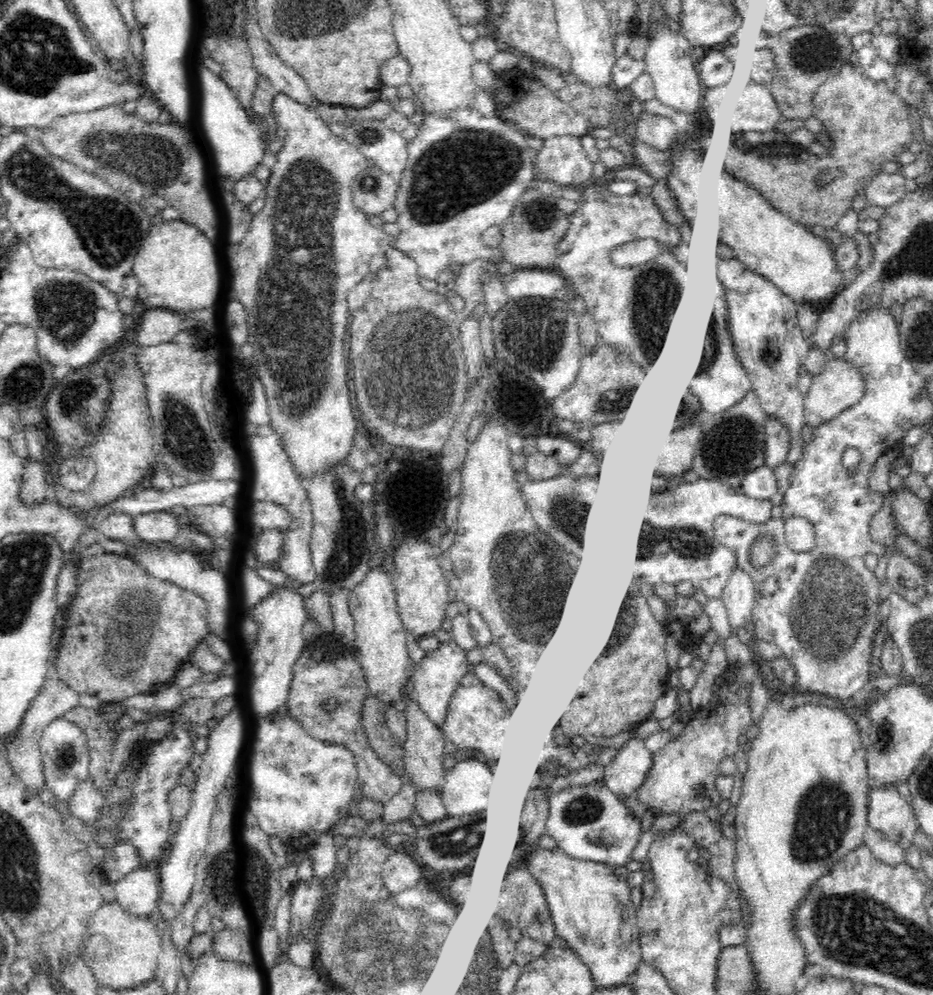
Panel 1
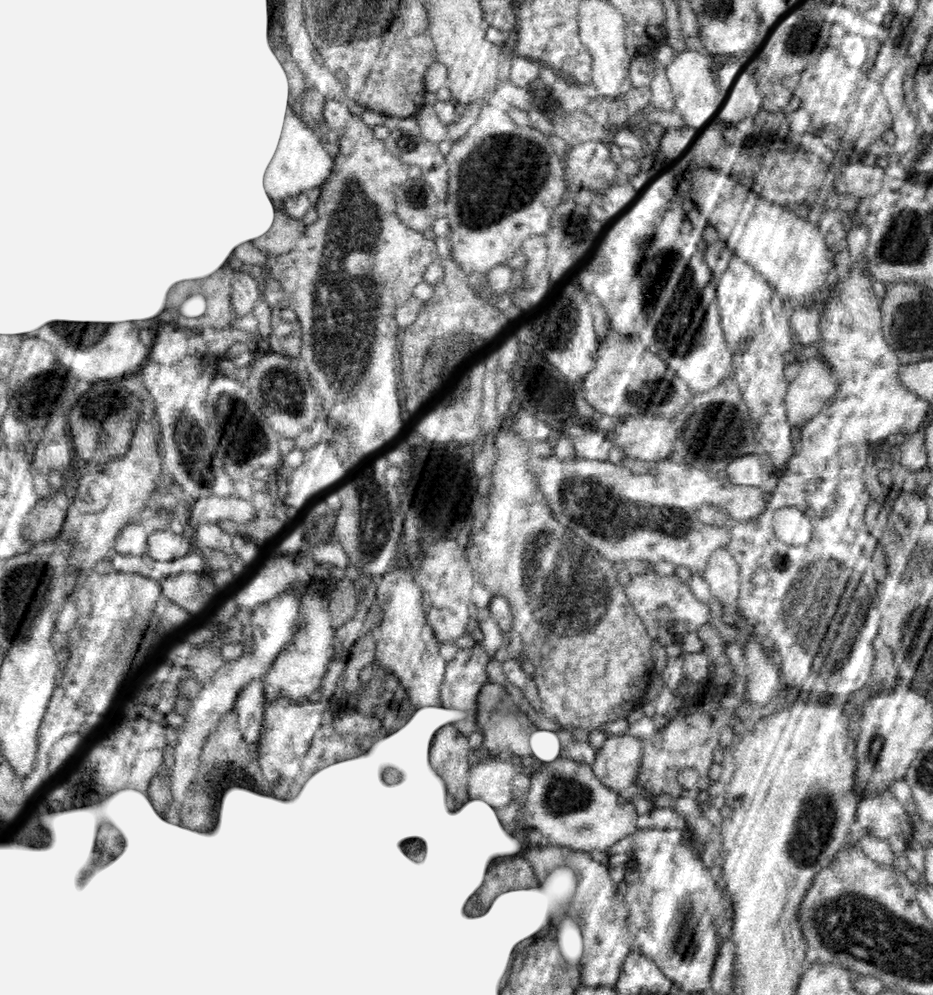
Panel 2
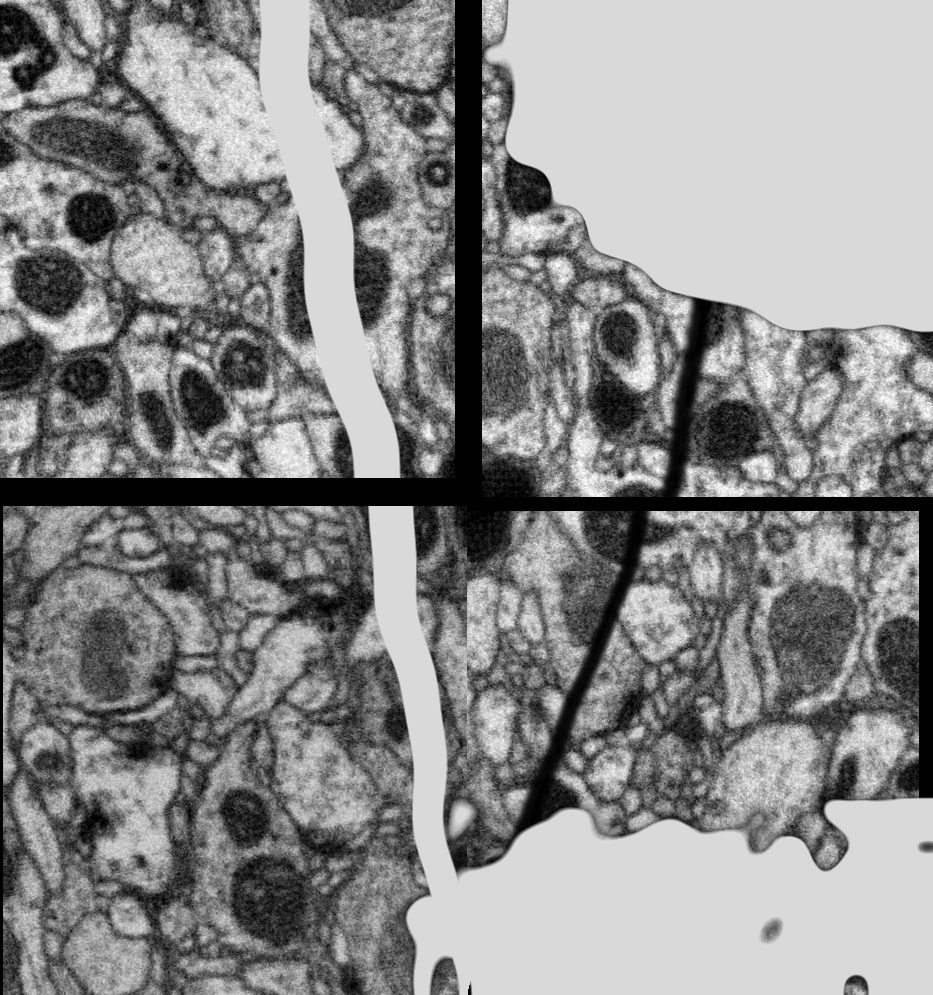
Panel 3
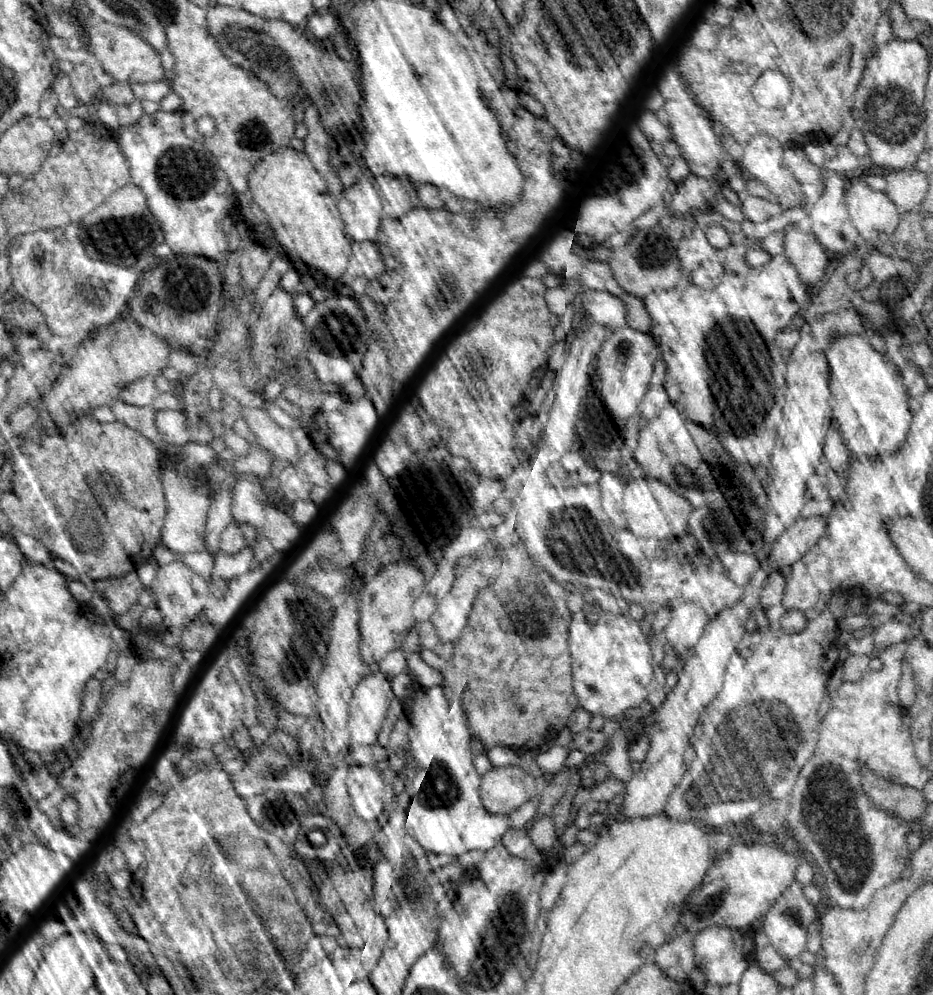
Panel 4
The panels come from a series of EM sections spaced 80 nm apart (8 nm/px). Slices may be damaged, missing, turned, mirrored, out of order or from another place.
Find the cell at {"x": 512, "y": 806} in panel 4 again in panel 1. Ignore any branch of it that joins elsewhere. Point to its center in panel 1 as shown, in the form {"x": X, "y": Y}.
{"x": 625, "y": 776}

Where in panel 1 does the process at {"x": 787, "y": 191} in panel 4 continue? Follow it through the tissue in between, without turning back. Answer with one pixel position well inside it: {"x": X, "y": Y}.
{"x": 584, "y": 23}

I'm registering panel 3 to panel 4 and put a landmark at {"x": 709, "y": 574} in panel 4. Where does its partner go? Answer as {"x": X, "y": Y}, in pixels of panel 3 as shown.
{"x": 734, "y": 480}

